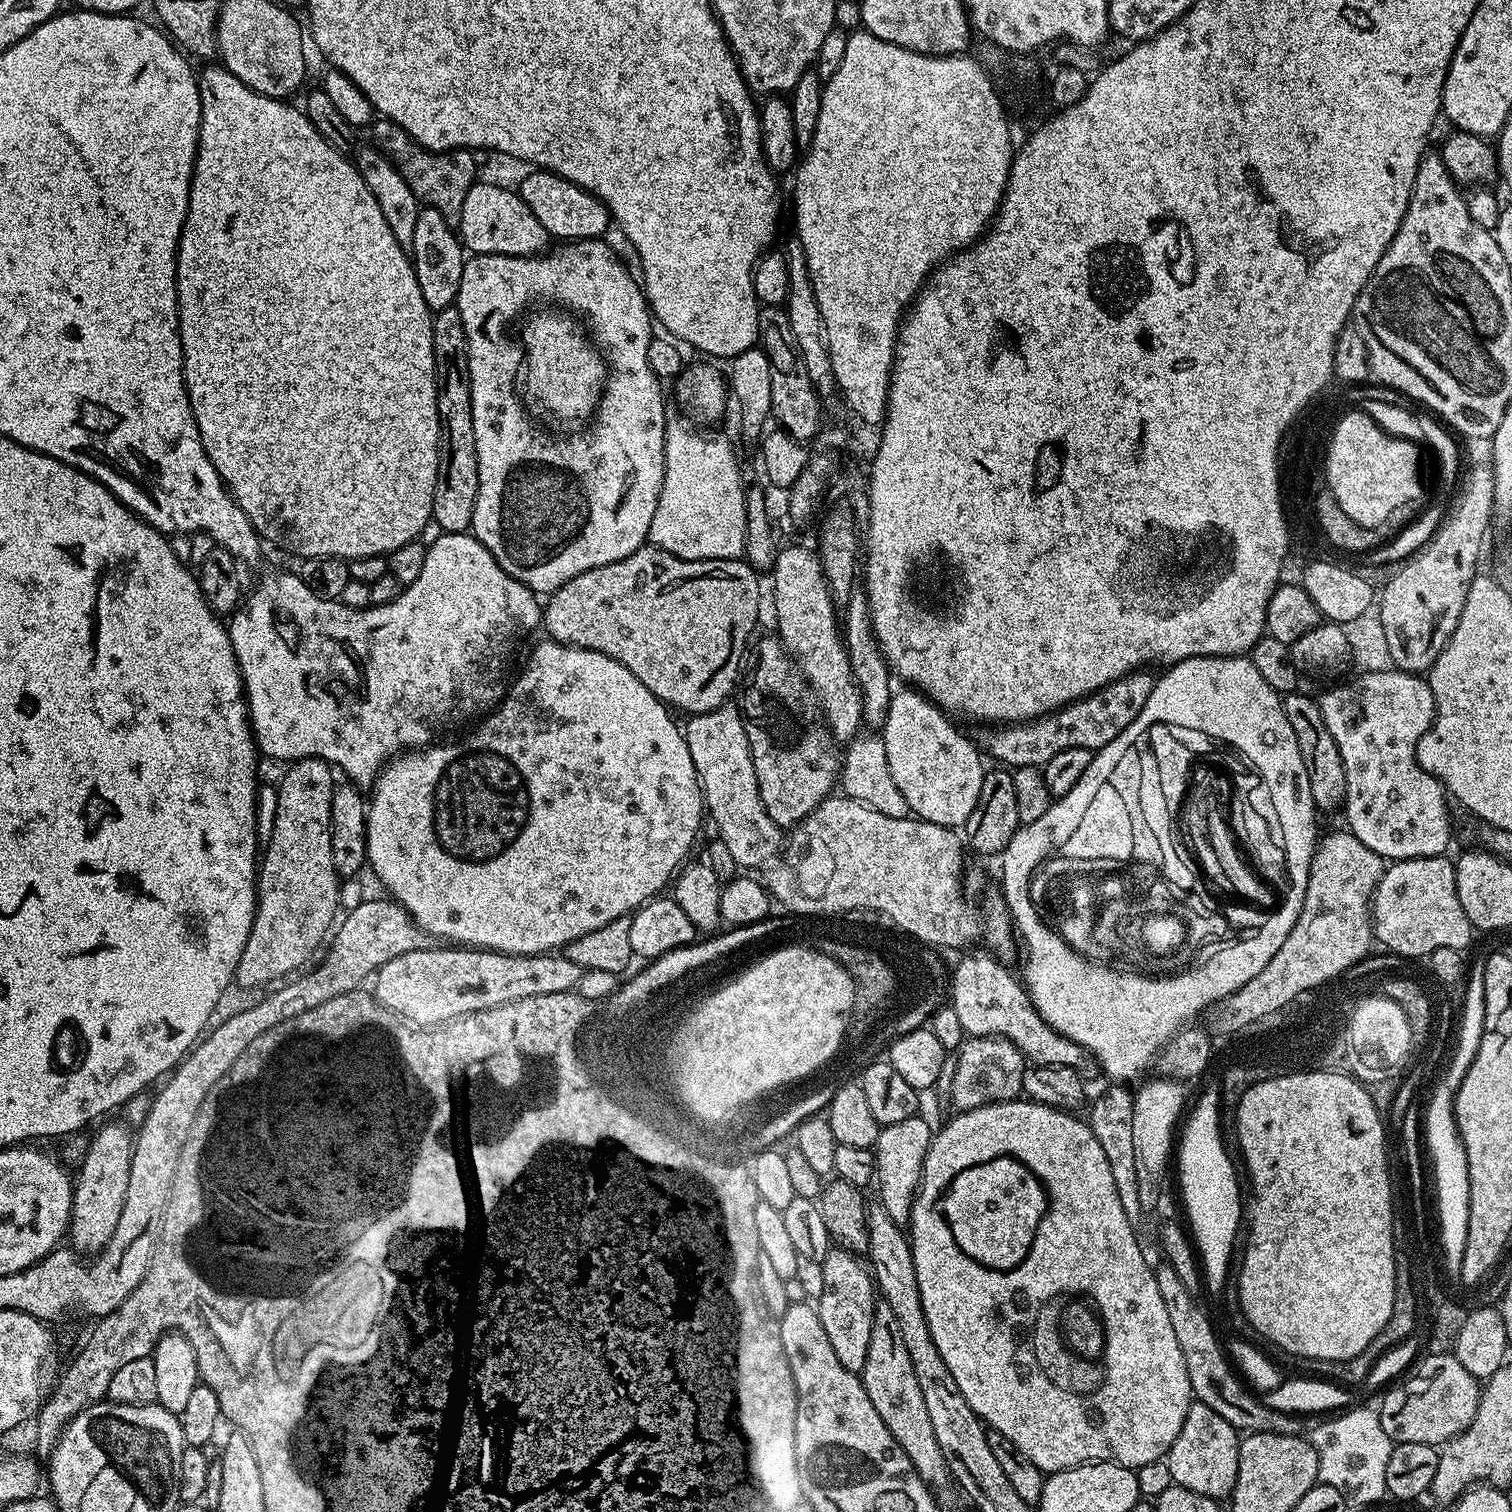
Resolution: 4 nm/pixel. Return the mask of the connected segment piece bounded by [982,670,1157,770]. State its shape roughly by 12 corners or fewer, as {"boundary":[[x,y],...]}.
{"boundary":[[1143,670],[1036,720],[992,726],[982,748],[1009,769],[1105,748],[1140,719]]}

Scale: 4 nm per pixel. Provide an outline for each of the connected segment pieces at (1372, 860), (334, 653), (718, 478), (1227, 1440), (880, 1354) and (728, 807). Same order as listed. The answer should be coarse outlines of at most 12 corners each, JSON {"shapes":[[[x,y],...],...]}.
{"shapes":[[[1323,837],[1278,954],[1216,1006],[1234,1031],[1374,945],[1384,857]],[[468,532],[394,602],[262,577],[257,749],[371,789],[487,717],[537,593]],[[672,418],[647,543],[683,560],[746,546],[732,444]],[[1194,1400],[1166,1461],[1215,1500],[1237,1481],[1238,1430]],[[877,1303],[862,1379],[936,1494],[953,1487],[894,1310]],[[739,707],[682,731],[707,815],[737,869],[786,836],[762,806]]]}

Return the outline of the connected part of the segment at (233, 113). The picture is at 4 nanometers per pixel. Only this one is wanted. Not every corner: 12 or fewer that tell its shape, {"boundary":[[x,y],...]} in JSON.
{"boundary":[[199,69],[184,388],[265,541],[432,518],[433,313],[357,165]]}

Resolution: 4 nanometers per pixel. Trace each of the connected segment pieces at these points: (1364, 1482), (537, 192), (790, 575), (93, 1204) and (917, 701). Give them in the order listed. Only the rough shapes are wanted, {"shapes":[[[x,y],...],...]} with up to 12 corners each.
{"shapes":[[[1373,1407],[1308,1434],[1317,1481],[1351,1507],[1385,1499],[1394,1447]],[[532,170],[522,202],[549,237],[599,240],[608,208],[556,172]],[[781,547],[775,631],[826,702],[837,741],[862,728],[819,555]],[[104,1124],[72,1189],[70,1244],[105,1248],[122,1218],[134,1132]],[[917,689],[891,695],[880,729],[917,819],[963,827],[981,751]]]}

